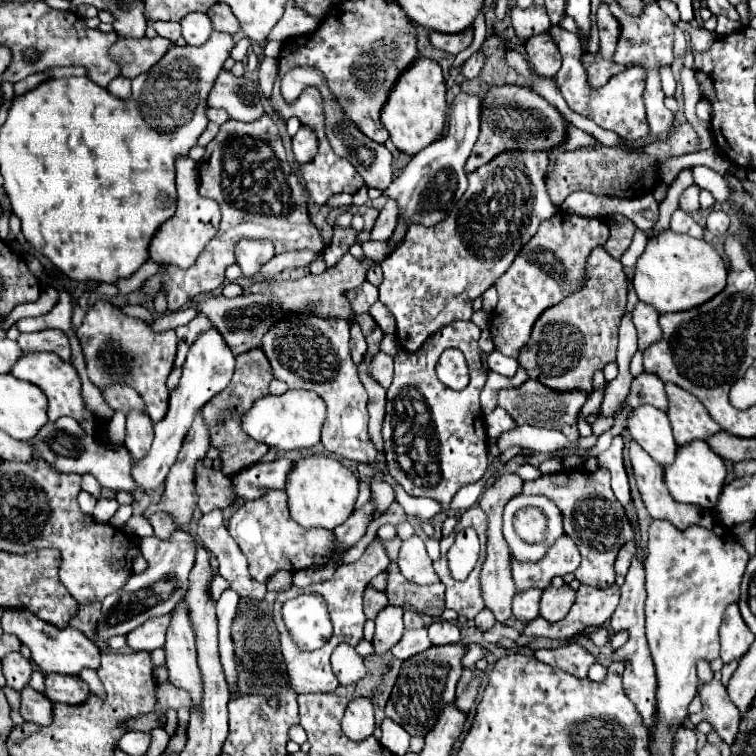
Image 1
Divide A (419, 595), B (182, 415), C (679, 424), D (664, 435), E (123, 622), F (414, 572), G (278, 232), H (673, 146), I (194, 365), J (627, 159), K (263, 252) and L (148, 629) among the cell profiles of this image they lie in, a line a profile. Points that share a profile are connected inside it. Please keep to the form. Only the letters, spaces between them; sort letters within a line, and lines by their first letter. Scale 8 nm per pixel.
A
B I
C
D
E
F
G
H J
K
L

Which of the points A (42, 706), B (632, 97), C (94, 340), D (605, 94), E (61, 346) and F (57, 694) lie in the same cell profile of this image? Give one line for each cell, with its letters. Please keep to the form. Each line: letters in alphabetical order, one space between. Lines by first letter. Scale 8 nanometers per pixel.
A
B D
C
E
F

